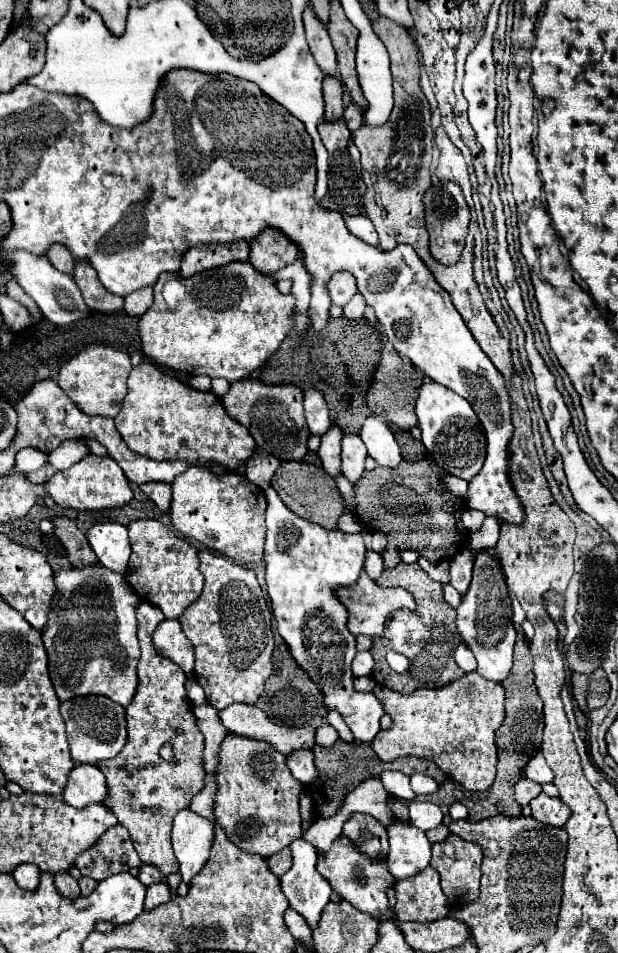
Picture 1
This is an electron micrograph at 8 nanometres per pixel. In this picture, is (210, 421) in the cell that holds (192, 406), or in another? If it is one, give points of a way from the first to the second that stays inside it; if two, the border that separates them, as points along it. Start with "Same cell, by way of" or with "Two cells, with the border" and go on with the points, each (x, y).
Same cell, by way of (202, 415)

